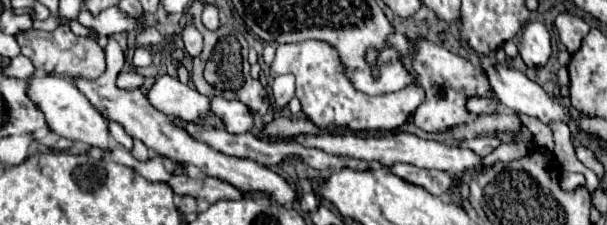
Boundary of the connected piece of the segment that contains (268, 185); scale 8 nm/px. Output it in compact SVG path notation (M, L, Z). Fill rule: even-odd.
M108 38L108 46L106 46L106 62L108 68L106 72L96 78L96 80L74 80L76 88L90 100L90 104L94 108L98 108L108 120L114 120L118 124L122 124L122 128L126 130L126 134L130 134L132 138L142 140L148 148L160 152L162 156L176 160L176 162L184 162L184 164L194 164L198 166L202 172L206 172L208 176L220 178L232 186L236 186L242 192L254 192L254 190L264 190L270 194L270 198L278 204L288 206L290 202L296 200L296 192L292 186L288 186L288 182L274 174L272 170L268 170L266 166L248 160L248 158L236 158L236 156L228 156L222 154L218 150L214 150L212 146L208 146L206 142L200 142L198 138L192 138L182 126L176 126L172 122L172 118L168 118L166 114L160 114L144 96L142 90L120 90L116 86L116 77L122 70L124 65L124 52L120 50L118 42L114 38Z

